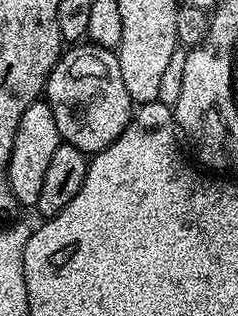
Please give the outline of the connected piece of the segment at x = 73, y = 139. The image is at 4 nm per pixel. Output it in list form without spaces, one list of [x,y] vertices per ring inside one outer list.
[[[82,42],[63,51],[46,80],[44,99],[50,105],[52,118],[56,118],[56,130],[63,141],[87,154],[103,152],[112,142],[116,142],[116,138],[120,138],[120,134],[130,124],[132,101],[128,86],[124,86],[124,78],[120,78],[118,57],[111,49],[98,44]]]

